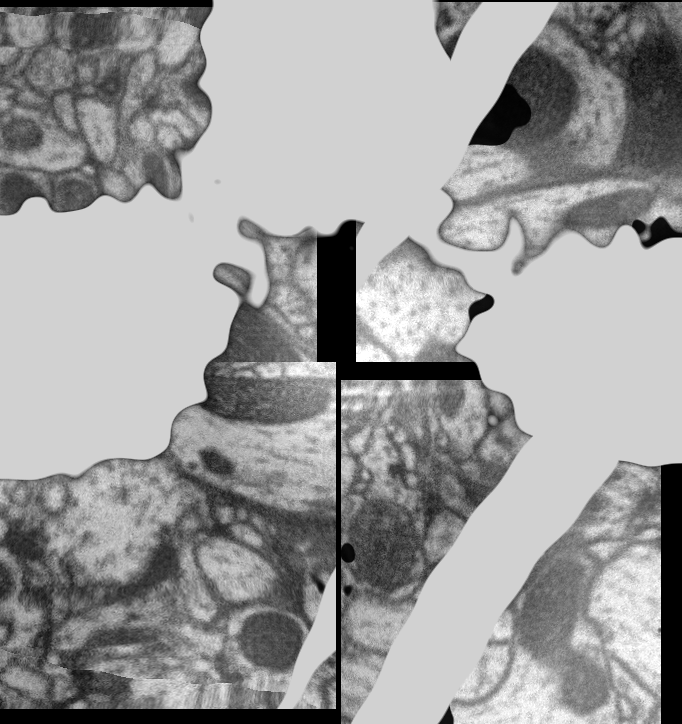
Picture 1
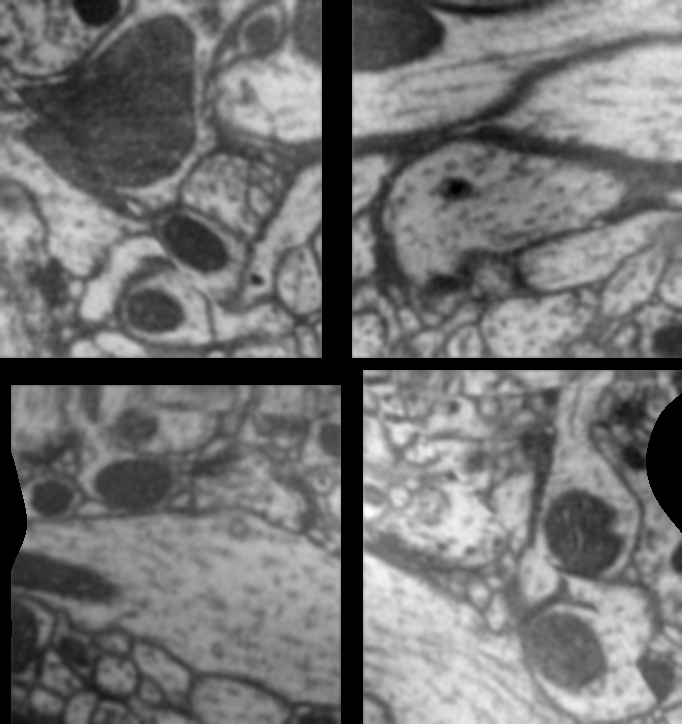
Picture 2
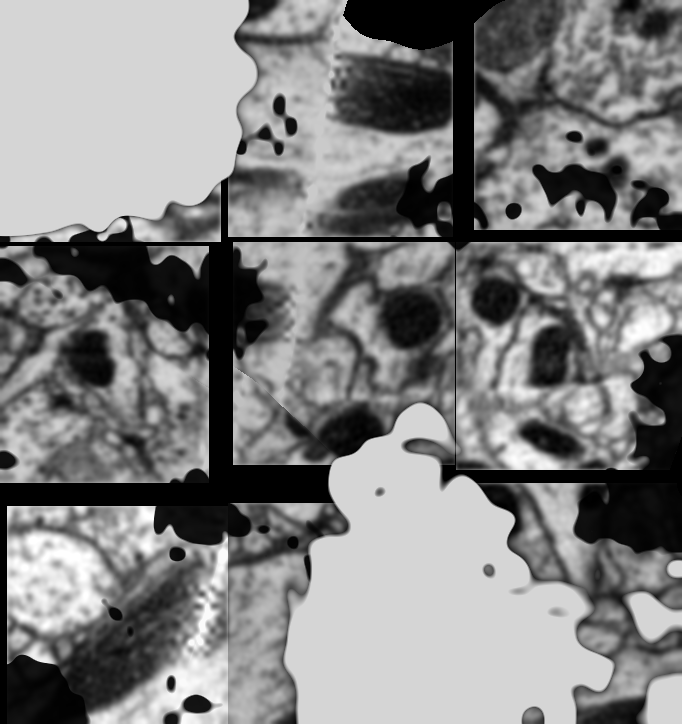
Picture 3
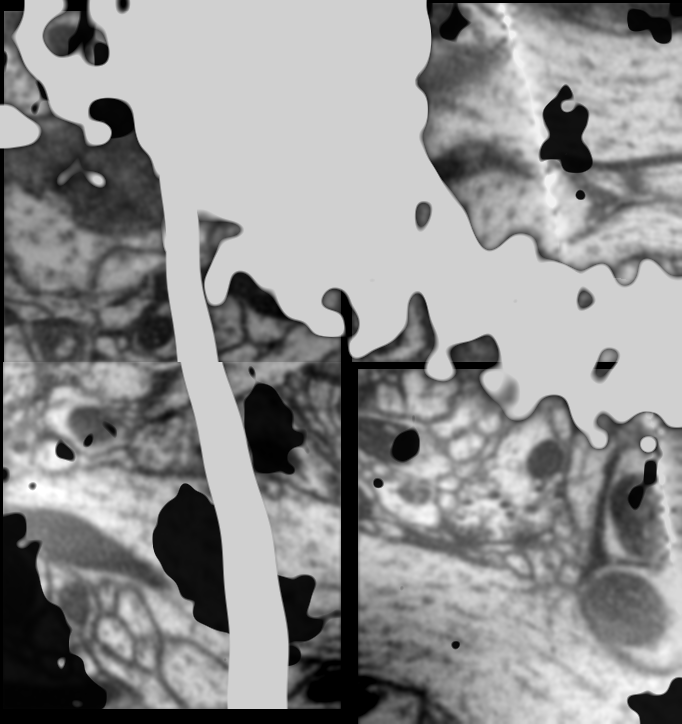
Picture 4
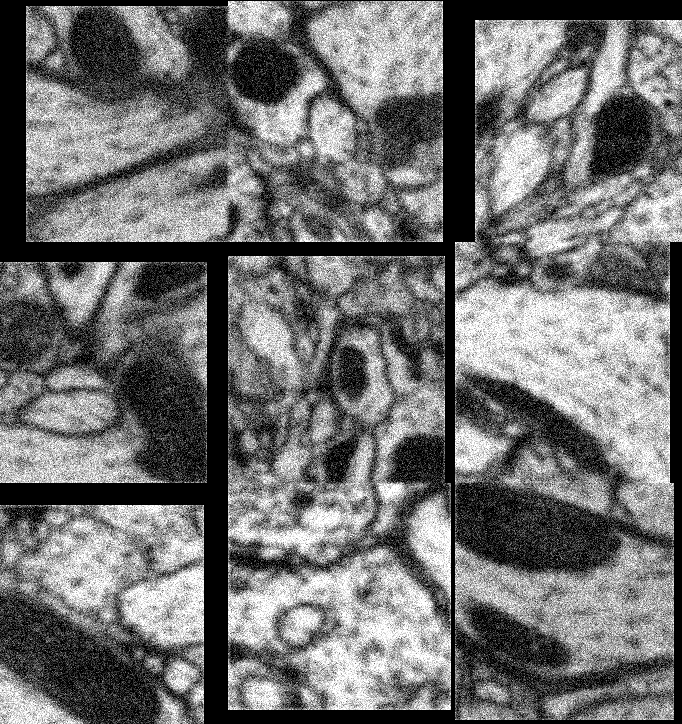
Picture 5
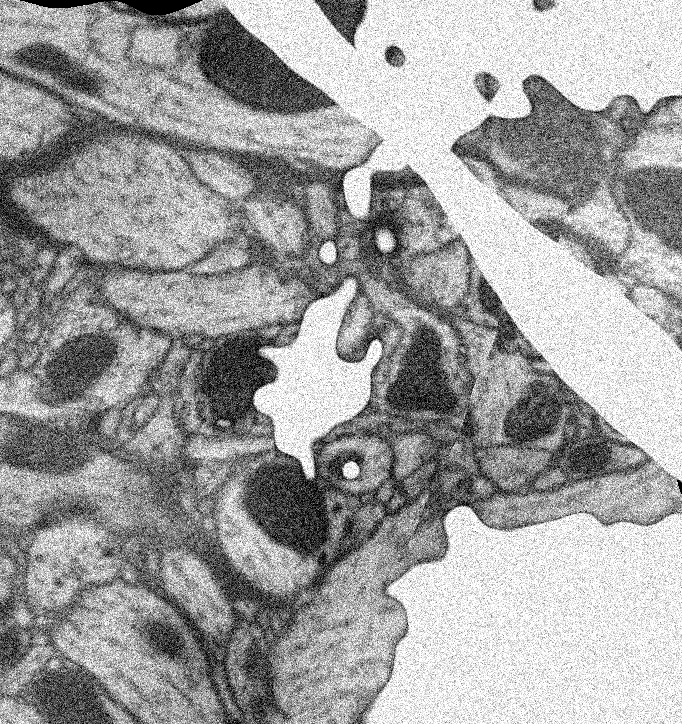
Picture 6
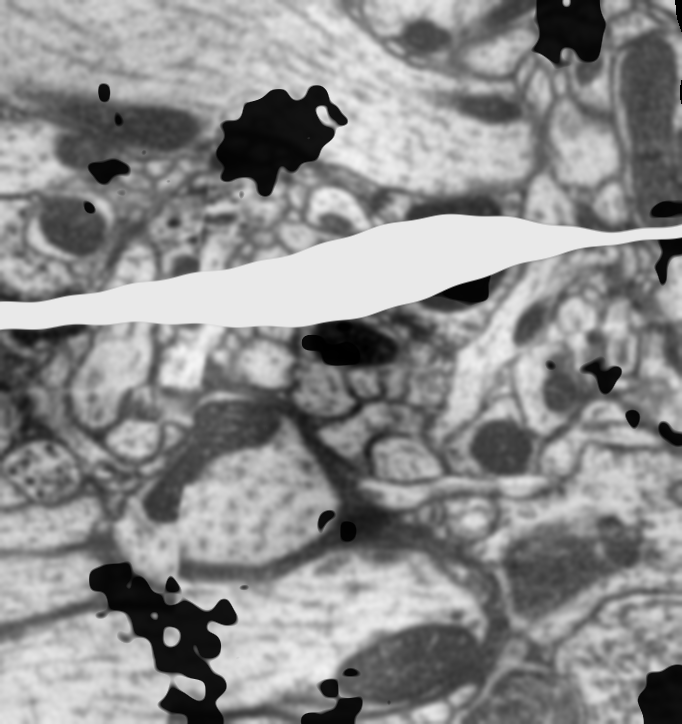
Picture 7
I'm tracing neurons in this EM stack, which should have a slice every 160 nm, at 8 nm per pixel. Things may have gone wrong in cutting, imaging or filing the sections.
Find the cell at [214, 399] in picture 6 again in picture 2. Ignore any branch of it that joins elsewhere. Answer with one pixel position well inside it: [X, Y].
[430, 380]

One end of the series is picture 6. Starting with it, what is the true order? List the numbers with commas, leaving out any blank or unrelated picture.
6, 2, 4, 7, 3, 5, 1

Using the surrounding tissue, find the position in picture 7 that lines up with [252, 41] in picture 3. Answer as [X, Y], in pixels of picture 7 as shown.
[257, 707]

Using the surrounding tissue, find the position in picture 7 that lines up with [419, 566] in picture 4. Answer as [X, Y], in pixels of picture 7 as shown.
[341, 145]

